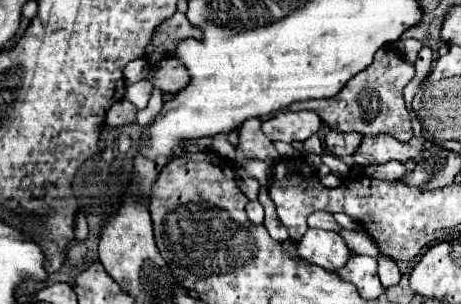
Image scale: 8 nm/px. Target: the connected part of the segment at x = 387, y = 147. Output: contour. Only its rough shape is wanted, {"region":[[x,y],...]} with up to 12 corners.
{"region":[[365,136],[353,158],[359,166],[419,158],[423,138],[399,142]]}

